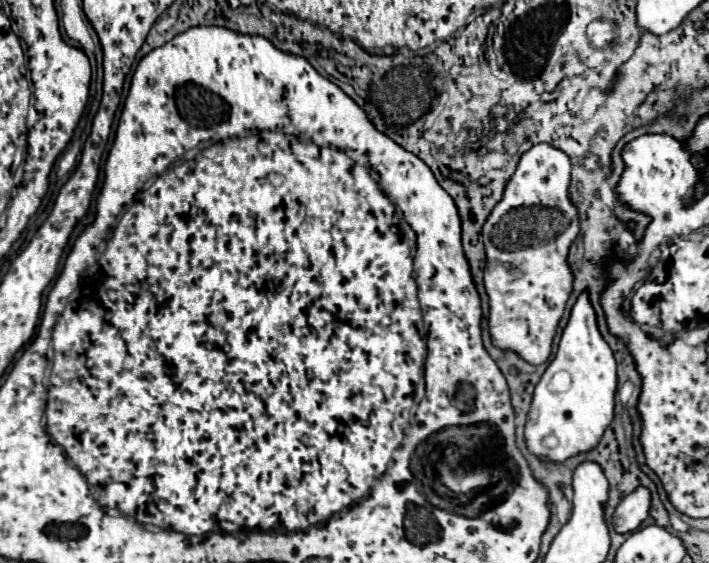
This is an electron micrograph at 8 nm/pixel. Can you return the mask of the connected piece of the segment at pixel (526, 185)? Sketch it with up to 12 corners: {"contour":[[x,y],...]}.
{"contour":[[520,156],[482,226],[492,344],[550,358],[580,222],[568,156]]}

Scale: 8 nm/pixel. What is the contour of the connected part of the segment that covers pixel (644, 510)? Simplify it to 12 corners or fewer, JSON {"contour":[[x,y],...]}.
{"contour":[[636,488],[612,514],[618,534],[634,532],[648,516],[650,492]]}

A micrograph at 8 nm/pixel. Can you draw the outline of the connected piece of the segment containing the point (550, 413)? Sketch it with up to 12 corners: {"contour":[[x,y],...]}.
{"contour":[[584,294],[534,388],[528,450],[554,464],[612,422],[616,360]]}

